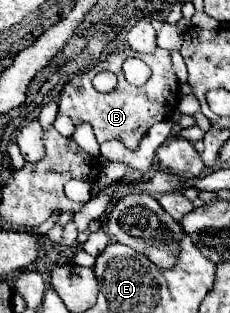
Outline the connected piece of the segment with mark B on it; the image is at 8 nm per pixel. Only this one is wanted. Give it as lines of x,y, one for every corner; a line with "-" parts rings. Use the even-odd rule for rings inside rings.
157,48
155,54
139,54
135,50
121,50
117,54
111,54
107,56
105,60
97,62
93,68
89,68
87,72
81,72
77,76
73,76
65,88
61,90
61,100
59,100
59,114
65,114
73,120
73,124
81,124
81,122
87,122
93,126
93,134
97,138
99,144
107,142
107,140
119,140
123,142
129,150
137,150
141,138
147,134
147,130
155,124
155,114
163,114
163,106
169,108
169,102
175,102
177,106
177,98
179,96
179,82
175,78
175,72
173,72
173,66
171,66
171,54
-
127,56
137,56
141,58
153,72
153,76
143,84
143,86
131,86
125,76
123,76
123,70
121,70
121,64
-
103,70
111,70
117,74
119,78
119,84
113,92
109,94
99,94
91,80
95,74
103,72
-
163,98
167,104
163,104

